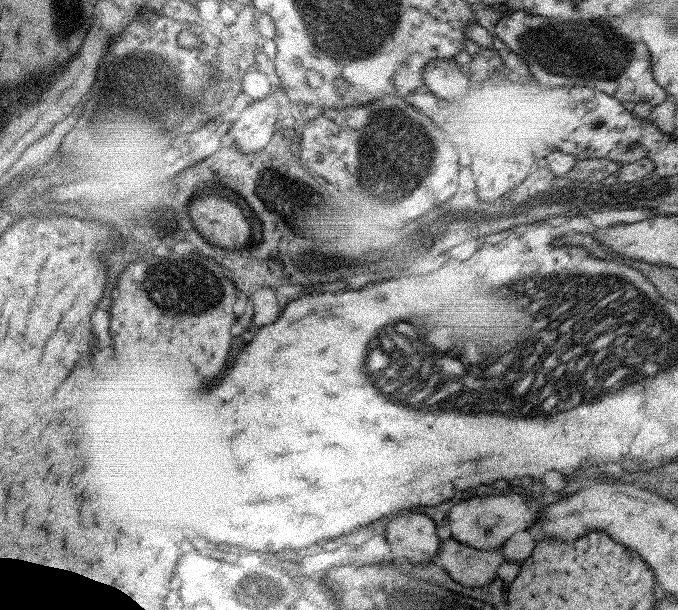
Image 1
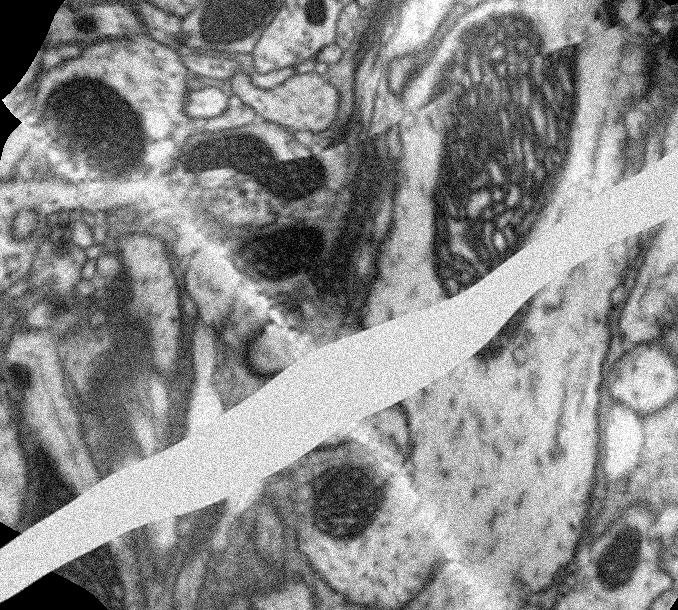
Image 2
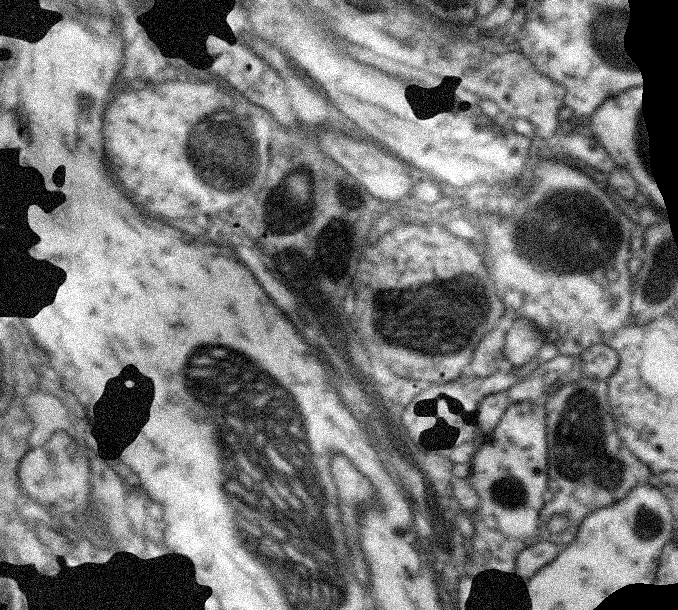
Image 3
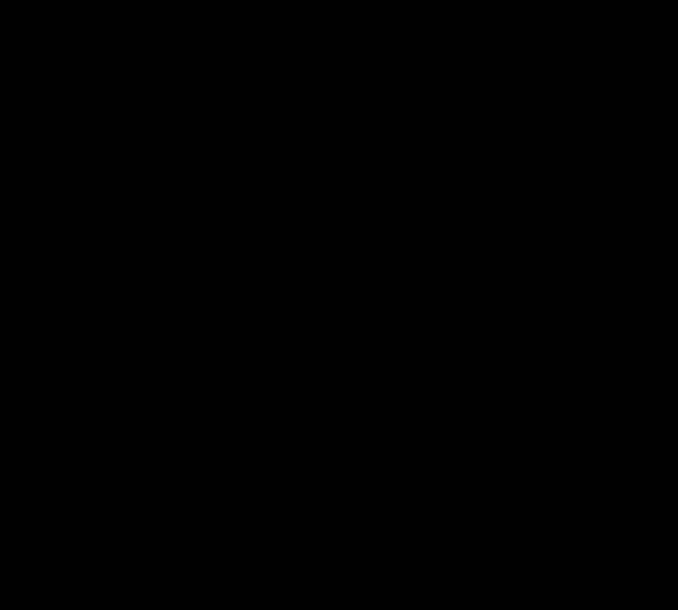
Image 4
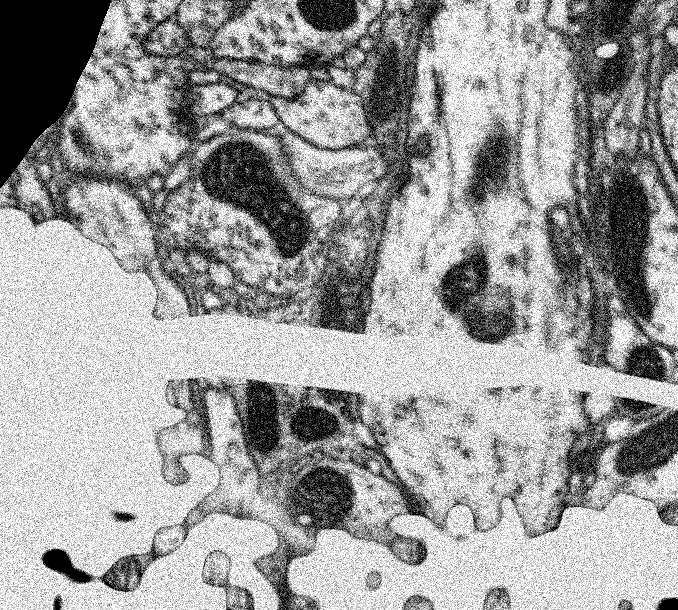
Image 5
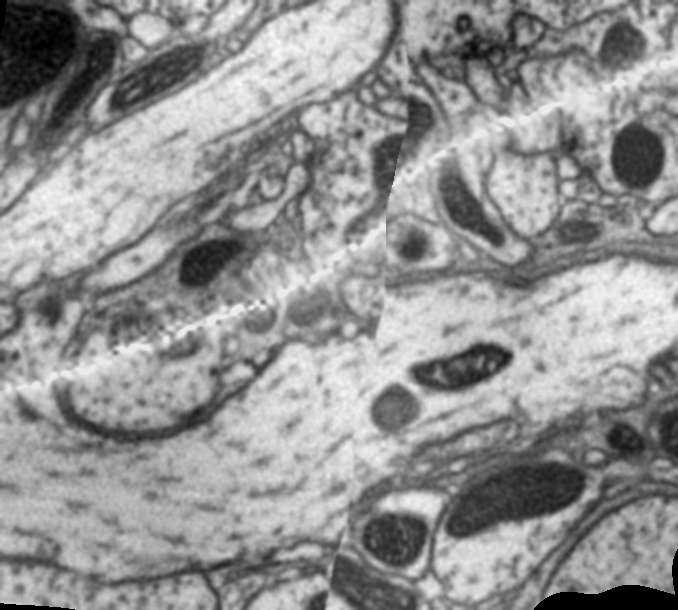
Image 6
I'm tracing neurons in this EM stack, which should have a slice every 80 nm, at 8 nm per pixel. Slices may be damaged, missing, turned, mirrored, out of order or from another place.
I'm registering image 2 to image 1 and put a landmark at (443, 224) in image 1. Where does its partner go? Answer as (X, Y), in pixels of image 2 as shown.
(357, 154)

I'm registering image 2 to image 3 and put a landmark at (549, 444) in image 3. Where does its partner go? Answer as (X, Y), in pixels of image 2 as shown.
(268, 22)

